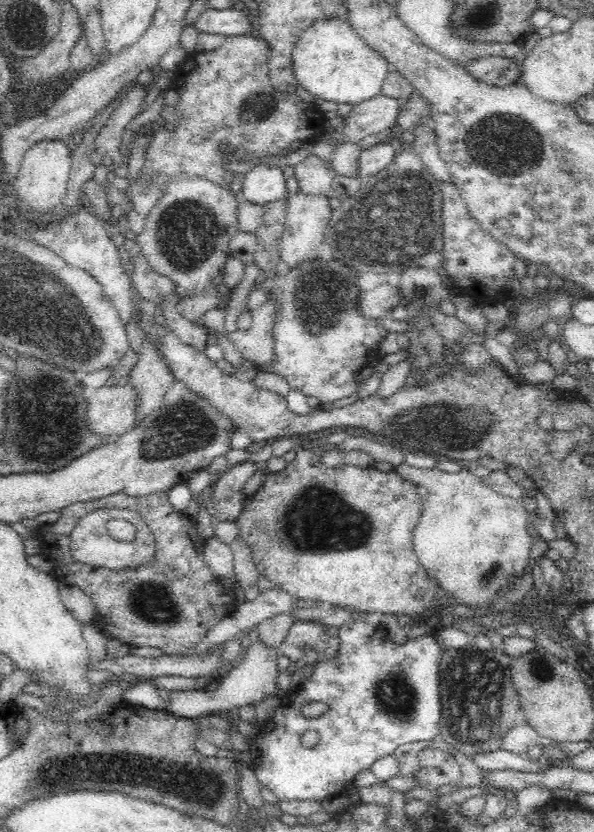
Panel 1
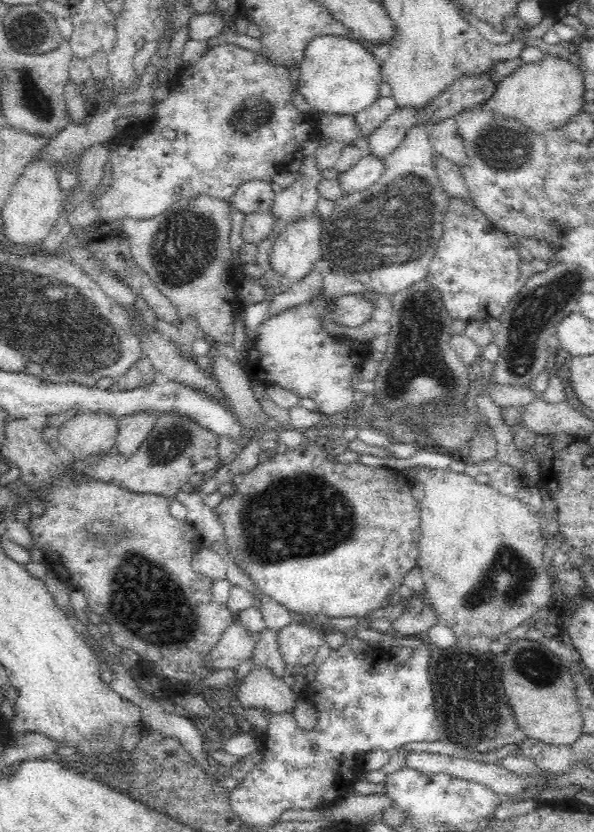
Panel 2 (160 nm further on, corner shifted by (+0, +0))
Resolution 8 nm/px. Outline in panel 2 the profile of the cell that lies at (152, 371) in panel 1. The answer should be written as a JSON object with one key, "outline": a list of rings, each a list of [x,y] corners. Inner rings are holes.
{"outline":[[[152,412],[152,414],[134,414],[134,416],[119,418],[118,434],[112,451],[122,454],[125,458],[134,456],[155,426],[154,415],[155,413]]]}

